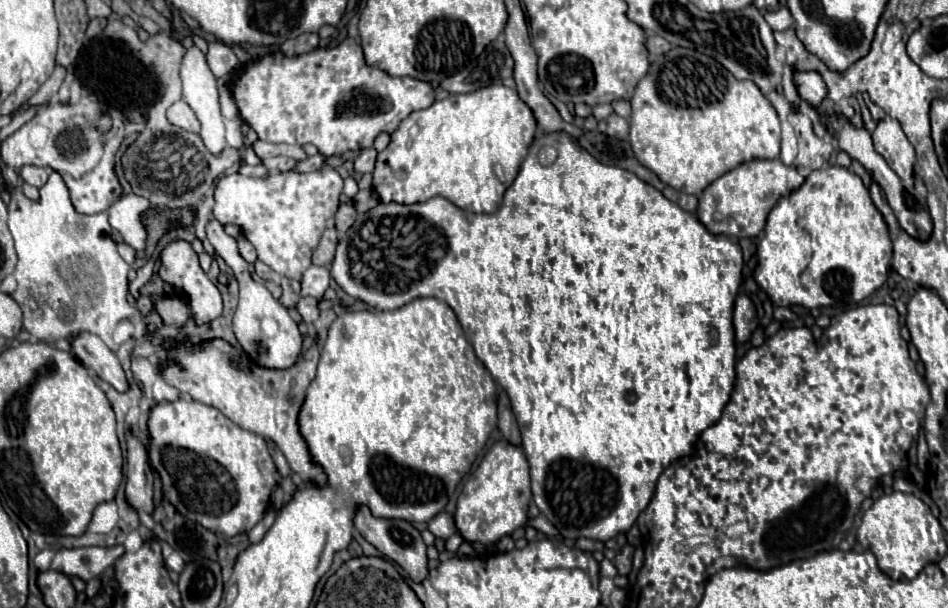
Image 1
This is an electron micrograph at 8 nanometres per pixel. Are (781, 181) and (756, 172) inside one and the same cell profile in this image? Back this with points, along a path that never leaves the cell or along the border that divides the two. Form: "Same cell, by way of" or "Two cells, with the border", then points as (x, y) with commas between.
Same cell, by way of (767, 183)

